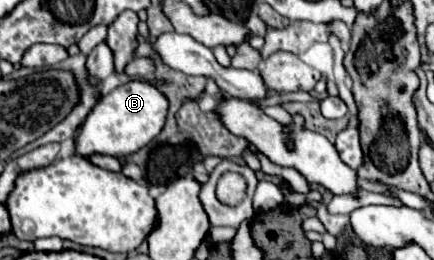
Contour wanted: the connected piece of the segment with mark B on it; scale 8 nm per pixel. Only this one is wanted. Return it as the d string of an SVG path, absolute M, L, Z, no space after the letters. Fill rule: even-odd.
M137 79L127 81L105 95L101 101L97 101L97 105L89 111L87 119L83 121L81 133L75 137L75 151L83 157L89 157L93 153L113 157L135 153L163 129L167 105L167 97L155 85Z

